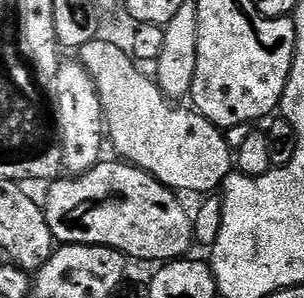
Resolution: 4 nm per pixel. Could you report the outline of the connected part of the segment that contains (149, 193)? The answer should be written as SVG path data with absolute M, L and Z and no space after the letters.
M103 159L92 170L80 176L67 175L49 185L44 199L46 221L55 241L64 244L99 244L121 252L134 260L158 260L169 262L187 255L194 244L194 225L191 213L181 204L174 189L167 188L154 176L149 176L142 168L135 168L121 159Z

